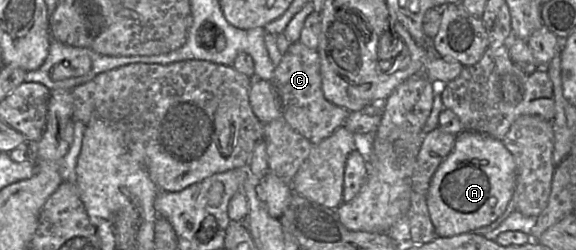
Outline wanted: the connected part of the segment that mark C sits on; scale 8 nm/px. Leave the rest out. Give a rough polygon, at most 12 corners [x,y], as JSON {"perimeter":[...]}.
{"perimeter":[[290,44],[272,82],[282,118],[311,144],[349,112],[322,92],[316,50]]}

